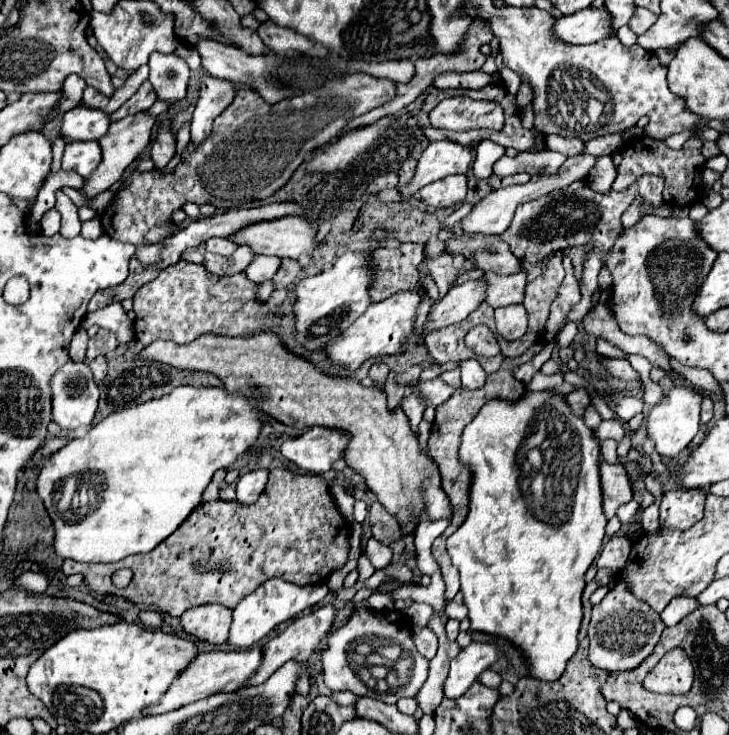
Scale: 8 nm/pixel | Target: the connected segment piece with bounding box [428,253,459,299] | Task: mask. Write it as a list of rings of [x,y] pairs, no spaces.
[[[442,253],[438,259],[434,261],[428,261],[428,269],[436,281],[436,285],[440,287],[440,299],[456,285],[456,278],[459,270],[454,267],[452,263],[452,257]]]

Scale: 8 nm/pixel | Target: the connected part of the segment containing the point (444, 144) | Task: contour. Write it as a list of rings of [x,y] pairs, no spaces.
[[[432,141],[418,161],[414,181],[410,181],[406,189],[400,189],[400,193],[410,199],[426,183],[444,179],[454,173],[466,173],[472,167],[472,161],[474,155],[470,147],[456,141]]]

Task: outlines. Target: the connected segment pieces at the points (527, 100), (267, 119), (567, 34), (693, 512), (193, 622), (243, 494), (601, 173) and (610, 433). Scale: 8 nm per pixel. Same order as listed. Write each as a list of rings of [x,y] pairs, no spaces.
[[[522,82],[516,95],[517,107],[521,110],[525,109],[532,102],[532,99],[533,92],[531,87],[527,83]]]
[[[354,73],[346,75],[344,81],[334,81],[334,85],[322,85],[318,93],[304,93],[302,97],[290,97],[284,101],[278,101],[274,105],[268,105],[262,101],[262,97],[252,91],[252,89],[240,89],[234,97],[234,101],[216,117],[214,129],[210,137],[200,145],[198,153],[190,157],[190,165],[174,177],[174,171],[168,175],[162,175],[158,169],[148,171],[148,173],[132,173],[132,177],[126,181],[126,189],[118,191],[116,199],[112,205],[102,213],[102,227],[104,233],[110,235],[116,241],[128,241],[136,245],[136,259],[142,265],[158,265],[160,261],[160,251],[162,251],[162,241],[160,243],[146,243],[146,235],[152,227],[162,227],[168,221],[172,221],[172,213],[182,209],[186,203],[196,203],[196,205],[206,205],[212,203],[220,211],[236,209],[252,201],[262,201],[272,197],[280,187],[288,183],[292,173],[298,169],[298,165],[316,149],[338,137],[338,133],[356,117],[366,115],[368,111],[388,103],[396,95],[396,83],[382,79],[382,77],[372,77],[366,73]]]
[[[588,7],[574,15],[560,17],[554,25],[554,35],[566,43],[586,45],[596,43],[614,33],[612,13],[602,7]]]
[[[702,489],[666,491],[660,505],[660,523],[674,529],[690,529],[704,517],[706,493]]]
[[[206,603],[192,607],[180,617],[182,629],[198,639],[204,639],[214,645],[222,645],[228,639],[232,609],[220,603]]]
[[[258,469],[258,471],[250,471],[250,473],[242,475],[236,485],[238,501],[240,503],[254,503],[260,497],[260,493],[264,491],[266,481],[268,481],[266,469]]]
[[[606,155],[598,159],[598,165],[594,165],[594,169],[588,173],[586,181],[590,189],[594,189],[596,193],[608,193],[614,183],[614,177],[616,177],[616,167],[612,159]]]
[[[618,419],[614,421],[602,421],[598,429],[594,429],[594,435],[598,435],[600,441],[604,439],[616,439],[618,443],[624,439],[624,427]]]

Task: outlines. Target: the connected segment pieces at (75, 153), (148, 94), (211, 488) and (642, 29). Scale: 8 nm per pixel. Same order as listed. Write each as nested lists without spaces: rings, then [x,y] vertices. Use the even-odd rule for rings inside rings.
[[[70,141],[66,143],[62,169],[76,171],[82,177],[90,177],[102,161],[102,147],[98,141]]]
[[[144,81],[140,85],[140,89],[120,109],[116,109],[110,117],[112,117],[112,121],[118,121],[118,119],[122,119],[126,115],[132,115],[132,113],[138,113],[138,111],[146,111],[146,109],[152,107],[154,101],[156,101],[156,91],[150,85],[150,81]]]
[[[220,469],[212,478],[212,481],[209,483],[208,487],[204,490],[202,501],[203,502],[210,502],[215,501],[219,499],[219,489],[221,486],[221,483],[224,481],[224,478],[226,476],[227,470]]]
[[[636,7],[634,17],[630,19],[628,27],[630,27],[636,35],[642,35],[642,33],[646,33],[656,21],[658,21],[658,15],[656,15],[656,13],[652,13],[652,11],[644,9],[644,7]]]

